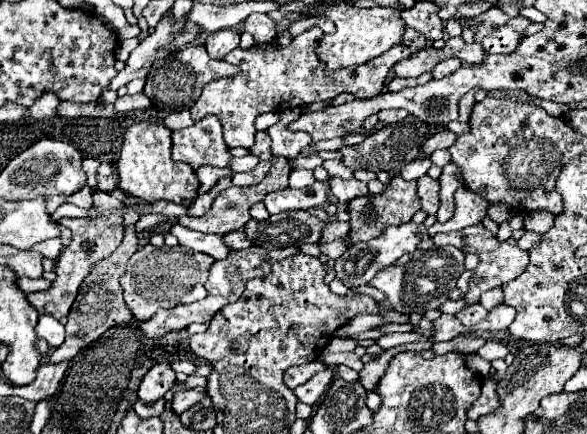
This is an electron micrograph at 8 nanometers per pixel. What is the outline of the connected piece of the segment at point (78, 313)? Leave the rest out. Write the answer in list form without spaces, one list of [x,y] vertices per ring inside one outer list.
[[[125,231],[123,237],[123,245],[119,245],[115,249],[115,253],[103,261],[99,261],[91,273],[85,277],[85,281],[81,283],[79,295],[67,315],[67,325],[65,325],[65,341],[63,345],[59,345],[51,357],[49,363],[61,363],[61,361],[69,361],[73,359],[83,347],[87,347],[95,337],[103,335],[109,327],[117,325],[117,323],[129,323],[133,319],[129,307],[125,305],[123,299],[123,287],[119,283],[119,279],[123,277],[123,271],[127,267],[127,261],[131,259],[131,255],[137,251],[137,235],[135,231]]]

